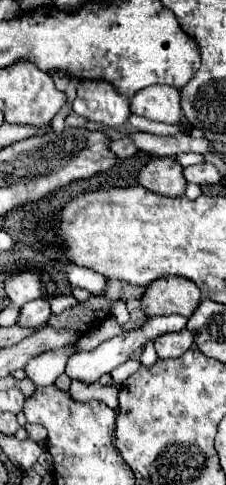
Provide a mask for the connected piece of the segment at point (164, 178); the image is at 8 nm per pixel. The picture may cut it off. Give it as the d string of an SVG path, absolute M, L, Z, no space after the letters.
M155 157L139 171L139 185L165 197L181 197L185 195L185 177L183 167L175 163L171 157Z

